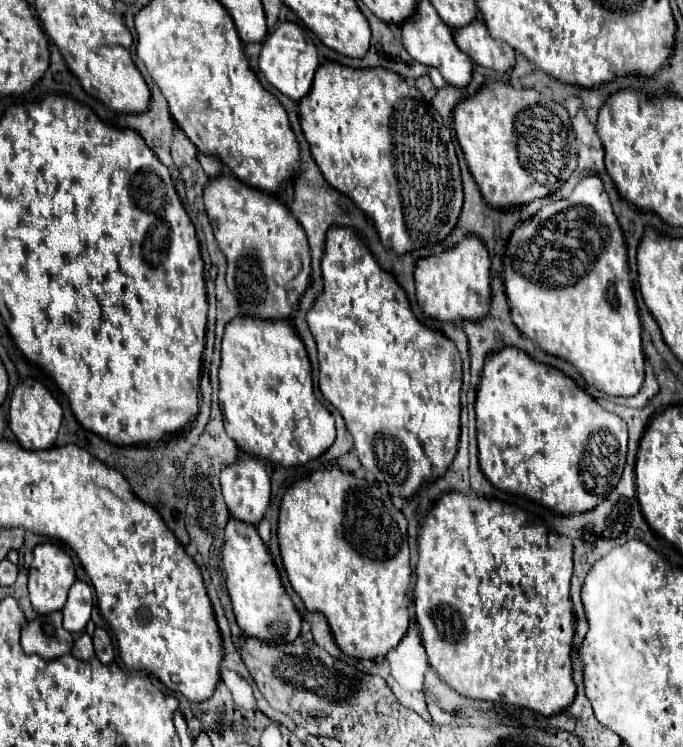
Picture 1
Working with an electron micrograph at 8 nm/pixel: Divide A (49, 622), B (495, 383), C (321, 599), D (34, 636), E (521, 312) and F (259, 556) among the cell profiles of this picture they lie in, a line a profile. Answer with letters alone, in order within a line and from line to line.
A D
B
C
E
F

